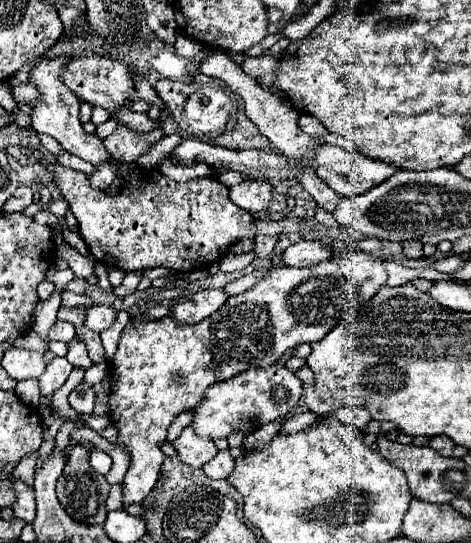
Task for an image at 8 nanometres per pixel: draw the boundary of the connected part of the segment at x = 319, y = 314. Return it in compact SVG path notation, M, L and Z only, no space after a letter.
M347 253L333 255L327 261L321 261L311 267L271 267L263 279L257 281L251 289L233 295L227 303L215 311L211 317L203 319L195 325L179 325L173 317L161 317L143 321L141 317L131 317L125 325L119 347L115 355L107 361L109 373L115 379L109 393L109 419L117 429L117 445L121 445L129 457L129 469L123 481L123 503L141 503L149 491L155 487L161 463L165 461L165 453L161 451L161 443L167 439L167 429L173 419L199 405L205 397L205 391L219 381L231 379L251 367L269 367L277 363L277 359L287 351L295 349L301 343L321 341L335 325L341 311L361 307L375 289L387 283L387 271L379 259L369 253Z

